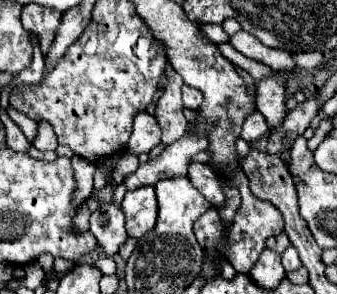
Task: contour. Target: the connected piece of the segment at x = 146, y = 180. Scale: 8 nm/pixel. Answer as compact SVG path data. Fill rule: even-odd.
M186 134L184 138L176 140L170 144L162 154L156 158L140 164L140 168L124 178L126 190L136 190L140 186L154 186L156 180L172 178L172 176L182 176L188 172L190 158L206 150L208 140L204 134Z

